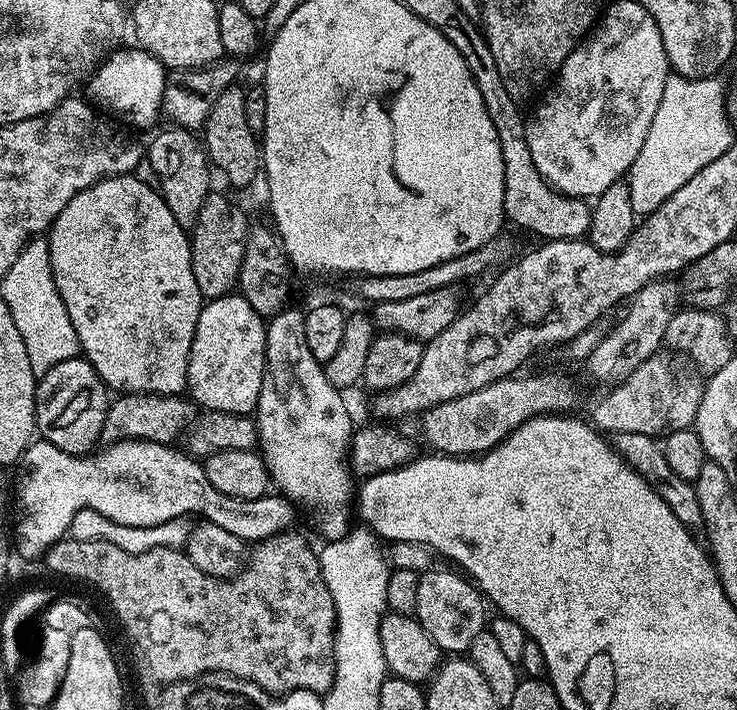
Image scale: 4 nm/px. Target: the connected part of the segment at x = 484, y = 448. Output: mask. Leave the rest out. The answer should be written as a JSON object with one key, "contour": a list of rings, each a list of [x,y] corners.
{"contour":[[[540,372],[537,376],[524,377],[513,374],[496,380],[482,390],[462,394],[450,402],[442,402],[419,413],[420,434],[431,451],[445,456],[471,457],[483,454],[501,444],[518,426],[534,416],[557,413],[568,400],[572,384],[560,372]]]}

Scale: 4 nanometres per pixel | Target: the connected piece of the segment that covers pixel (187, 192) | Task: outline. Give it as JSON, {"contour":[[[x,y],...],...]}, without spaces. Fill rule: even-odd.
{"contour":[[[165,127],[165,132],[160,132],[146,148],[146,164],[152,167],[154,175],[160,179],[158,191],[160,197],[170,206],[170,214],[178,218],[178,222],[186,229],[196,225],[198,214],[202,210],[202,202],[210,195],[208,188],[208,172],[210,173],[210,161],[207,151],[198,139],[195,131]]]}

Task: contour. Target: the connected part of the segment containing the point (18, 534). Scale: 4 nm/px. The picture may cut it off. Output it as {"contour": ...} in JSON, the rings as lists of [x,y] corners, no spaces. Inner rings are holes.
{"contour":[[[36,438],[24,451],[18,471],[20,477],[17,480],[15,477],[14,480],[14,552],[24,560],[32,560],[35,556],[36,559],[43,557],[50,545],[65,539],[70,522],[74,522],[74,514],[87,508],[98,510],[98,514],[102,514],[102,518],[110,518],[110,522],[135,528],[180,522],[183,521],[183,516],[193,512],[200,516],[196,518],[203,518],[214,526],[222,526],[226,534],[234,534],[234,538],[245,542],[259,542],[276,536],[279,532],[287,532],[295,525],[292,523],[296,520],[291,502],[275,494],[247,500],[230,498],[230,494],[214,490],[214,486],[210,486],[210,478],[206,478],[203,463],[185,451],[179,452],[172,444],[159,444],[149,440],[120,440],[117,444],[101,447],[95,454],[72,456],[69,452],[58,450],[58,446]]]}

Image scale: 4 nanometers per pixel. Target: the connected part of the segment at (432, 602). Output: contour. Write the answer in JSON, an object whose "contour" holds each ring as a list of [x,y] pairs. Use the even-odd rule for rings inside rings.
{"contour":[[[433,566],[427,572],[420,573],[418,602],[414,618],[420,623],[422,630],[426,630],[426,634],[430,634],[430,638],[434,638],[441,653],[464,654],[467,653],[470,642],[474,642],[474,638],[478,638],[478,634],[485,631],[486,600],[480,589],[467,575],[461,574],[451,567],[448,568]]]}

